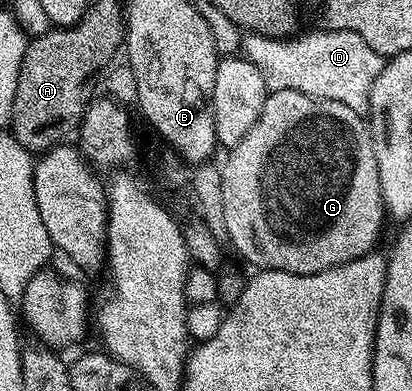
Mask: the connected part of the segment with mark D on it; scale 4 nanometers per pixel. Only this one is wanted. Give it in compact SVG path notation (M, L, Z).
M338 28L324 31L309 32L296 38L249 34L243 40L243 55L257 67L259 74L263 74L269 92L299 90L308 96L343 102L343 106L351 106L351 110L368 113L369 92L375 78L379 78L385 68L386 57L371 50L359 34Z

